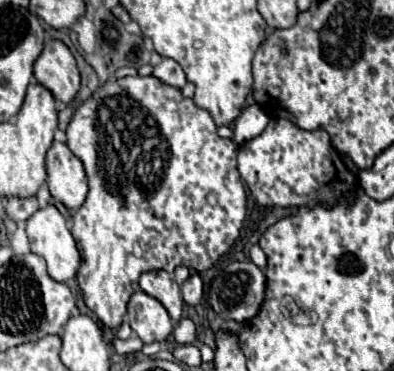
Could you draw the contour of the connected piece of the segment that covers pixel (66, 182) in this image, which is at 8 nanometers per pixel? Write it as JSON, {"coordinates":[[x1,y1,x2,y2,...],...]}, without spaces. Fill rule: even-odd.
{"coordinates":[[53,142,47,152,47,184,55,200,77,210,87,196,87,176,81,160,63,142]]}

